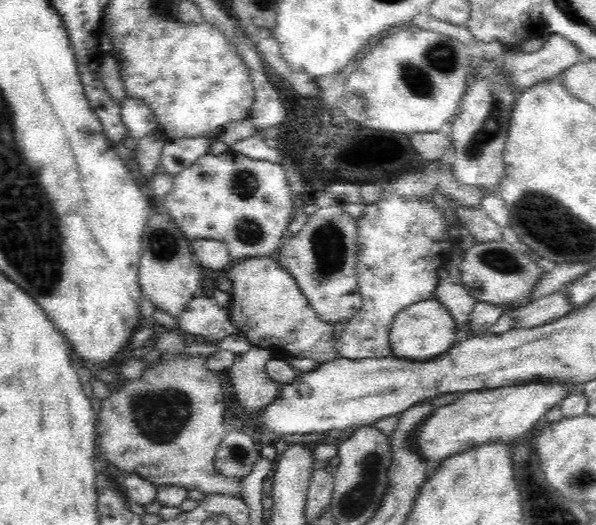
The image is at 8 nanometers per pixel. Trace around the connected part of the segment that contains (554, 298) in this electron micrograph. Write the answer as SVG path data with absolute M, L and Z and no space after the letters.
M566 292L555 294L530 302L526 306L510 311L514 324L512 329L527 329L557 321L573 310Z

